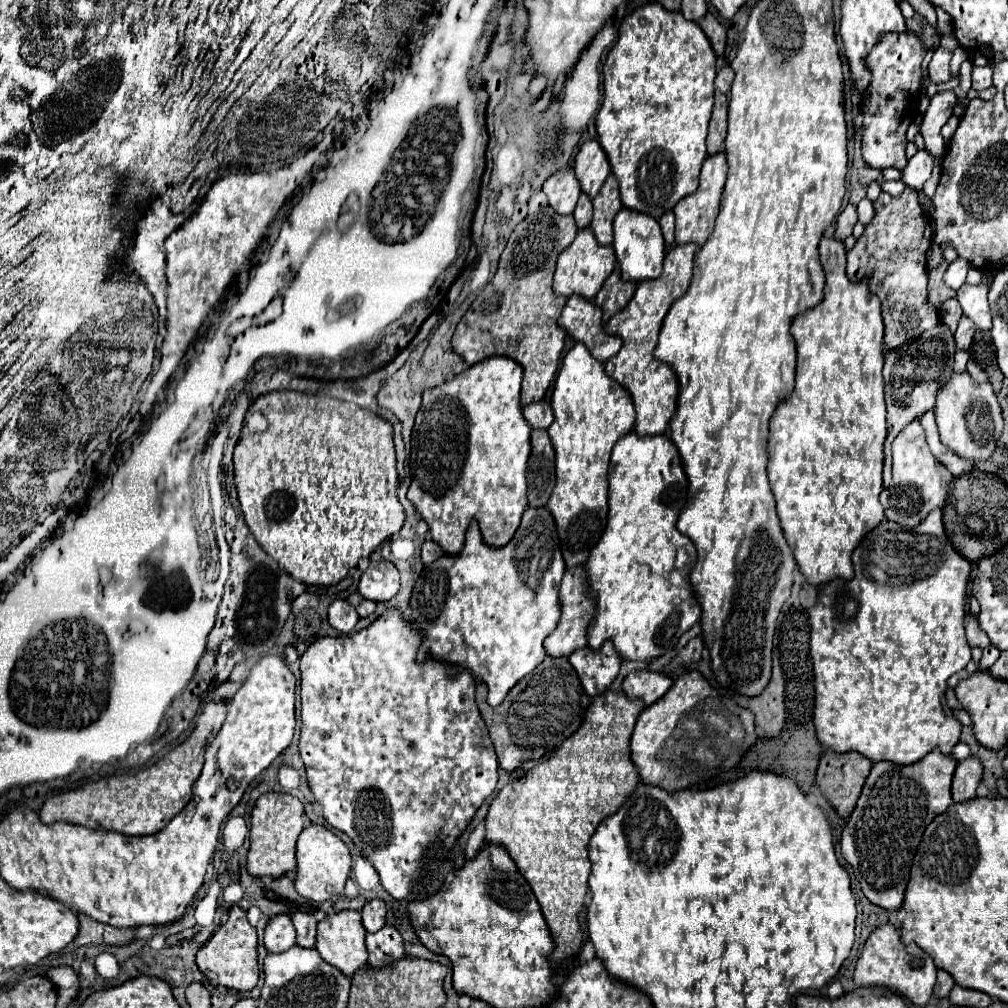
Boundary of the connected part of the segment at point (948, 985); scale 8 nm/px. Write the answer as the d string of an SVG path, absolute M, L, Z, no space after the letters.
M937 971L937 983L935 983L935 995L937 997L947 997L949 995L949 991L953 989L953 985L955 985L955 981L953 981L953 977L947 973L947 971Z

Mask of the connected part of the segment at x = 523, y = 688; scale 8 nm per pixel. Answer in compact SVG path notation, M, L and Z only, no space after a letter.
M545 657L543 665L527 681L521 681L511 693L507 693L499 709L487 705L487 687L477 685L477 705L481 717L489 729L489 737L495 745L495 753L503 771L513 773L525 761L541 759L553 753L567 737L571 737L583 723L591 699L587 697L575 669L569 665L567 657Z

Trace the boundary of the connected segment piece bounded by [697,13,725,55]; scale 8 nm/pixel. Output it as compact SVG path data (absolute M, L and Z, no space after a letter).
M711 13L697 19L697 25L703 29L707 39L711 41L715 55L723 55L723 51L725 51L725 29L723 29L723 25Z

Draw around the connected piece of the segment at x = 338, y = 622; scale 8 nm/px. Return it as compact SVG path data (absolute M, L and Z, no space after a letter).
M335 599L329 605L329 623L343 635L349 635L353 631L353 627L357 625L357 621L359 621L357 611L345 599Z

